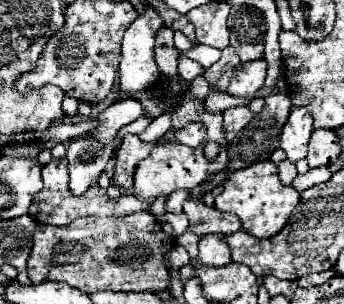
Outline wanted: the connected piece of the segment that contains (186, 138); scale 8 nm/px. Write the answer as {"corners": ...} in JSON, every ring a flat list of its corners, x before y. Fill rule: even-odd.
{"corners":[[188,124,182,130,170,130,166,138,160,140,160,144,162,142,182,142,186,146,198,146,204,142,204,136,206,136,206,128,202,124]]}

